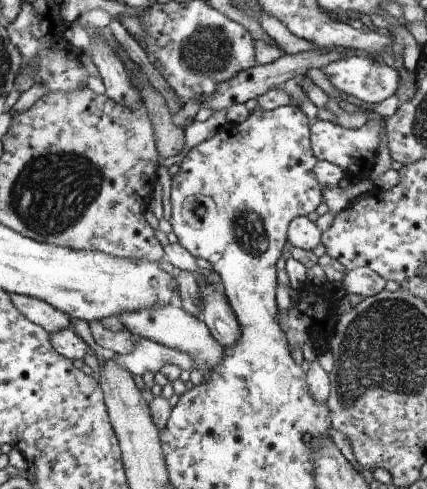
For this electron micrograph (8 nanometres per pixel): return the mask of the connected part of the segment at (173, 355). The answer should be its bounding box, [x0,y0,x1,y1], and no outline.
[112,338,194,376]

